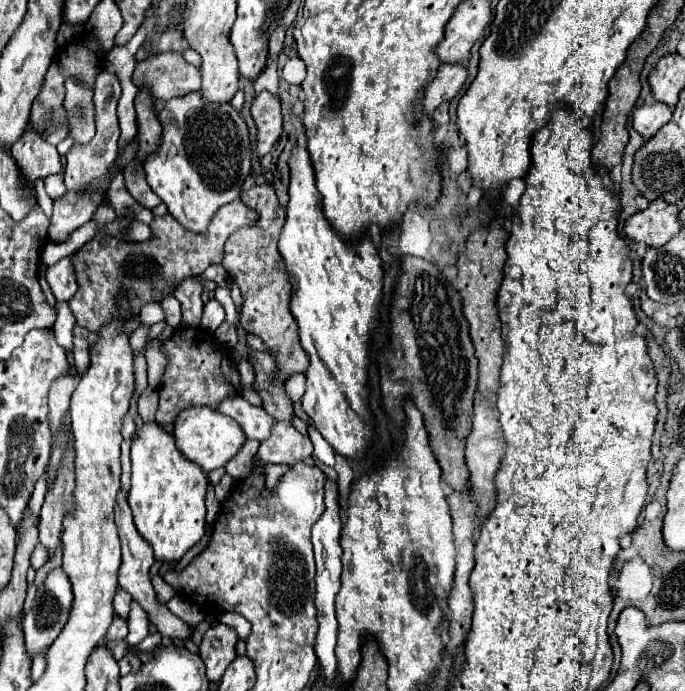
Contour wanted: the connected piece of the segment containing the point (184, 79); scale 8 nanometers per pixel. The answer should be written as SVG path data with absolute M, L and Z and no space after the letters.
M159 53L141 63L133 71L137 89L147 89L157 101L183 97L201 89L199 69L183 59L181 53Z

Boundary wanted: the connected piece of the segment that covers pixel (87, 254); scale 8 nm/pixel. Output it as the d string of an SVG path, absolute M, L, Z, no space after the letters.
M241 199L231 201L217 209L213 221L209 223L205 233L187 231L179 225L169 213L163 217L153 217L151 221L151 239L141 243L121 243L115 237L97 237L85 243L79 251L71 255L73 269L77 275L77 293L69 301L73 309L73 317L77 325L97 333L109 317L117 317L117 297L125 295L133 315L139 315L139 309L145 303L157 301L161 303L163 297L173 295L177 285L187 279L203 273L209 265L221 263L223 259L223 245L227 237L241 229L251 227L257 223L257 213L249 209Z

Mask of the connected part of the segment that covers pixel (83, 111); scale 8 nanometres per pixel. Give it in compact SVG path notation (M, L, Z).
M73 77L65 81L65 109L71 127L71 137L75 143L87 143L95 135L95 111L93 111L93 91L77 83Z

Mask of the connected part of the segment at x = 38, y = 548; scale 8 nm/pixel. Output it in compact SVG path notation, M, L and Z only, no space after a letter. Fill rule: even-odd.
M37 543L37 545L35 545L35 551L33 551L33 555L31 555L31 567L41 569L41 567L47 563L47 559L49 559L49 551L45 549L45 545Z

